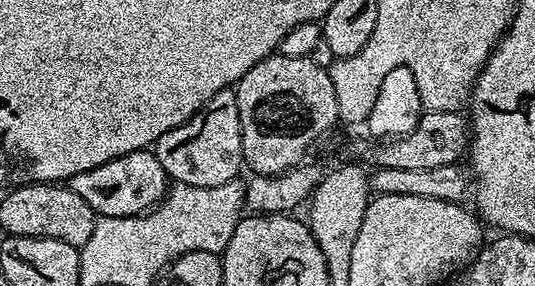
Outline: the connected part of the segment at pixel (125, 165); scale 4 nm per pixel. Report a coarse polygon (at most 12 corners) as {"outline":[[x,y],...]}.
{"outline":[[156,151],[123,154],[67,186],[98,217],[144,216],[171,181]]}

